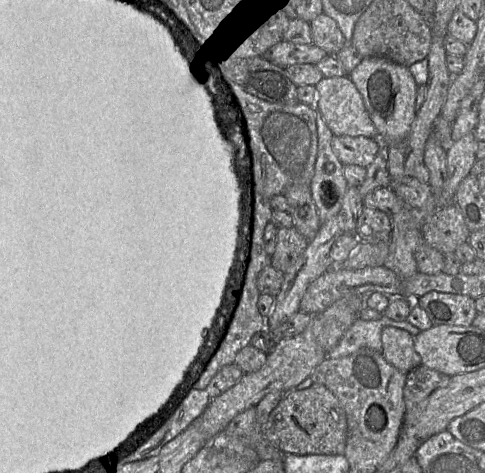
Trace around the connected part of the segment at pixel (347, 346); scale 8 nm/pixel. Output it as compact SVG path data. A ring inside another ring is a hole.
M386 316L378 321L366 321L359 317L347 330L338 344L328 353L328 357L339 359L356 353L361 349L382 350L382 331L395 327L409 332L416 337L421 331L408 321L394 321Z

